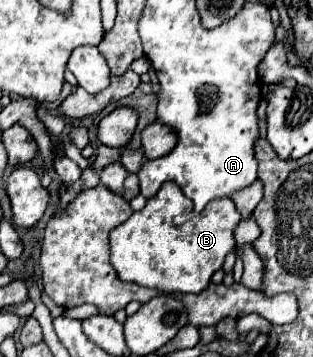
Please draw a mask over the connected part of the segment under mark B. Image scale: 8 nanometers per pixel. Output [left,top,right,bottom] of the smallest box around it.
[111,181,241,293]

